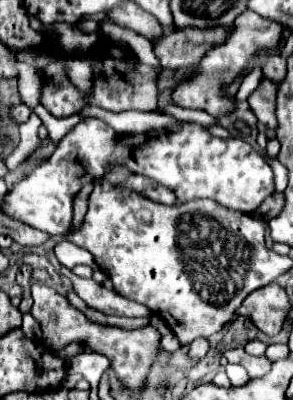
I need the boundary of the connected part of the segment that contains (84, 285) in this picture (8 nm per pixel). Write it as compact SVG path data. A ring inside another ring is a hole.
M61 265L60 274L73 282L73 288L77 296L93 310L99 310L103 314L115 314L115 316L151 316L149 308L143 304L137 304L133 300L127 300L119 296L113 290L107 290L105 286L97 284L93 278L77 278L68 268Z

